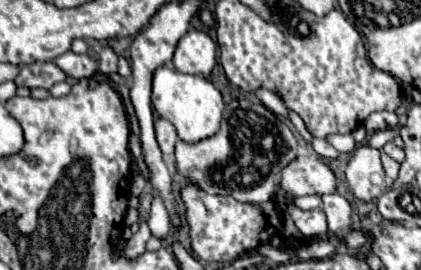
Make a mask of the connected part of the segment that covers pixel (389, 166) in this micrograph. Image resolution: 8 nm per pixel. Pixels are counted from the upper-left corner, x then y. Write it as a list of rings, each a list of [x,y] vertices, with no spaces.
[[[382,152],[382,166],[384,166],[384,172],[386,172],[388,180],[394,180],[394,178],[398,176],[398,168],[400,168],[400,164],[398,164],[396,160],[392,160],[390,156],[386,156],[384,152]]]

